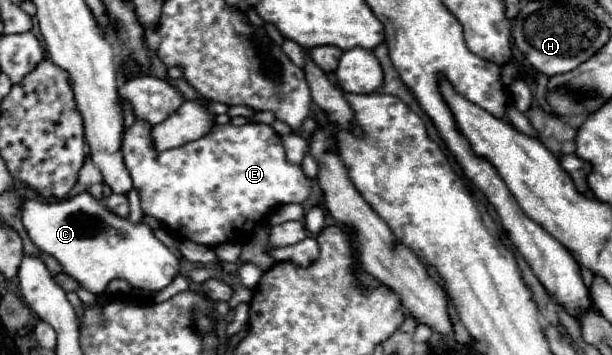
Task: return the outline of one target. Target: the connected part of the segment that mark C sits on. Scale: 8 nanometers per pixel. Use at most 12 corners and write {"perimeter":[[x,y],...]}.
{"perimeter":[[88,192],[26,200],[30,240],[94,294],[156,292],[180,270],[150,226]]}

